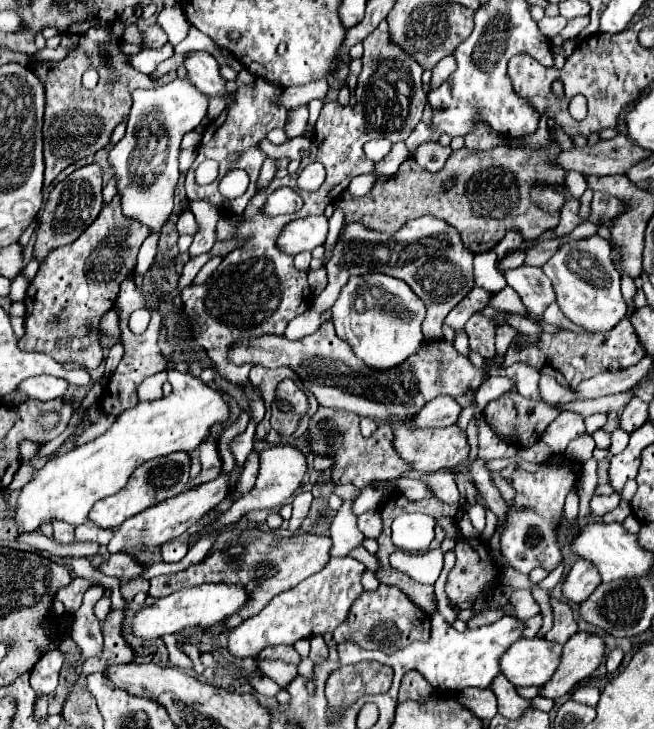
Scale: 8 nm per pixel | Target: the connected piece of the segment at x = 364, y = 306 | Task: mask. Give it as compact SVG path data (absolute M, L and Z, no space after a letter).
M366 273L352 277L332 305L332 323L336 335L352 345L354 353L374 369L390 369L408 359L424 341L420 331L424 319L422 301L410 287L390 275Z

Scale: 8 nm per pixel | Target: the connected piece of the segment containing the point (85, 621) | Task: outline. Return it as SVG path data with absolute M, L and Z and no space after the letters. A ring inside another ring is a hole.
M90 587L84 595L82 607L74 613L72 639L82 649L84 657L94 657L102 653L102 625L96 619L92 607L102 597L102 587Z

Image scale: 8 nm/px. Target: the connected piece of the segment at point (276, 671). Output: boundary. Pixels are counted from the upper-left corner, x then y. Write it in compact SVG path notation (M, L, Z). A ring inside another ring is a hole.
M264 660L259 663L258 668L278 685L288 685L298 675L298 665L286 661Z

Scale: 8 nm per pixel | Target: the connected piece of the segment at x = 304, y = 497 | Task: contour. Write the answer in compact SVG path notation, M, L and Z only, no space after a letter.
M304 491L304 493L298 493L296 497L294 497L294 501L292 501L292 505L294 505L294 513L288 521L288 529L290 531L296 531L298 527L300 527L300 523L304 521L304 517L308 515L308 509L310 509L310 503L312 503L312 493L310 491Z

